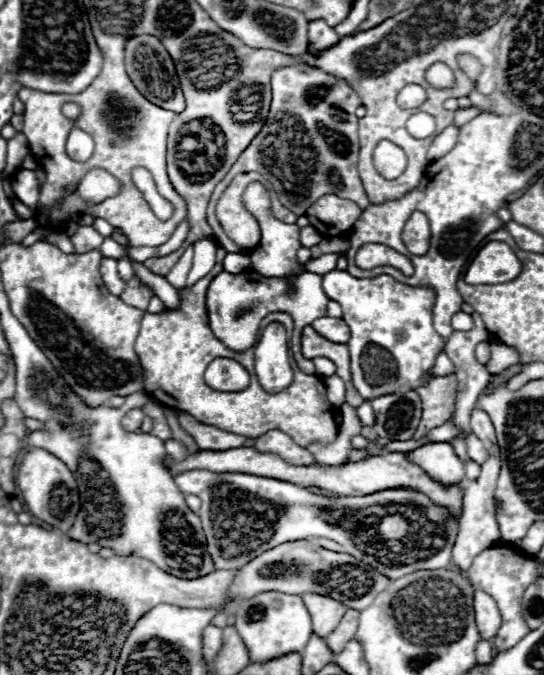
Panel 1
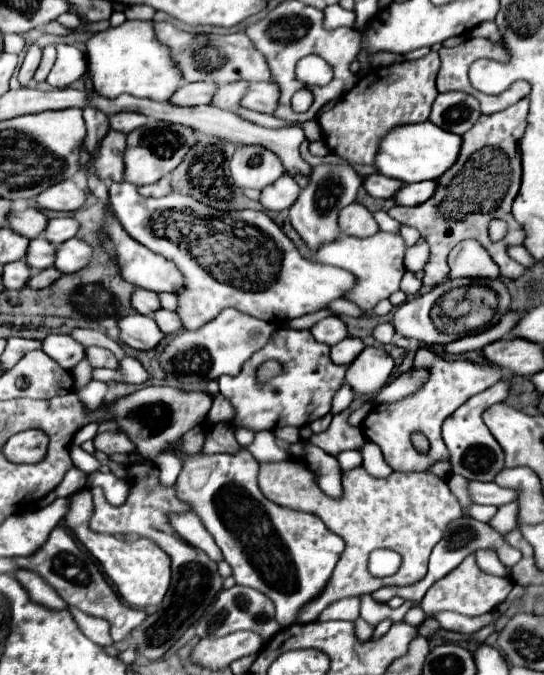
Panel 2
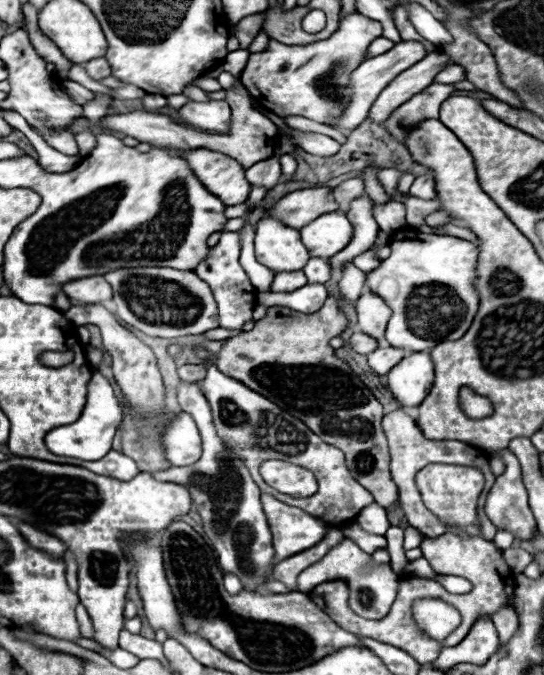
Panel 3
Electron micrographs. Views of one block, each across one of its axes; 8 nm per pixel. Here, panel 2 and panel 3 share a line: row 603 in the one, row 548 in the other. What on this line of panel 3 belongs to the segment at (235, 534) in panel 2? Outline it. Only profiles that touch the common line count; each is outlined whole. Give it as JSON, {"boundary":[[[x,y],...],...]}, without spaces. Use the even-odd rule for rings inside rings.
{"boundary":[[[262,494],[260,500],[272,530],[274,564],[316,546],[330,528],[312,514],[288,506],[270,494]]]}

